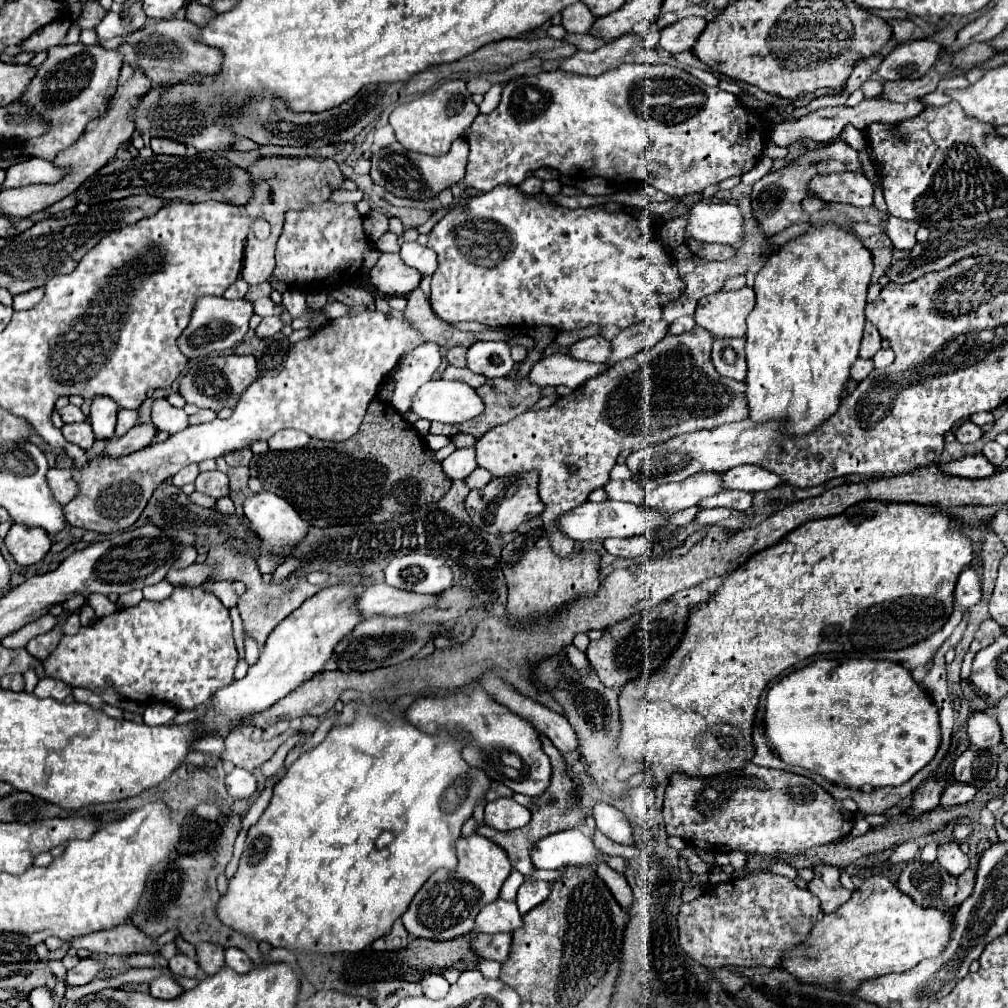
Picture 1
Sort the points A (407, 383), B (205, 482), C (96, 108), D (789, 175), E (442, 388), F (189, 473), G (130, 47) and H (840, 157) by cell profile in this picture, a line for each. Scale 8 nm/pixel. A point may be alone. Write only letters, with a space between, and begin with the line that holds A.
A
B
C
D H
E
F
G

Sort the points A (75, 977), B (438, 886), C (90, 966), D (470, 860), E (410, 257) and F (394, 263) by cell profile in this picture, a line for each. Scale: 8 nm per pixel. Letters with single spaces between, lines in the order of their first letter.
A C
B D
E
F

